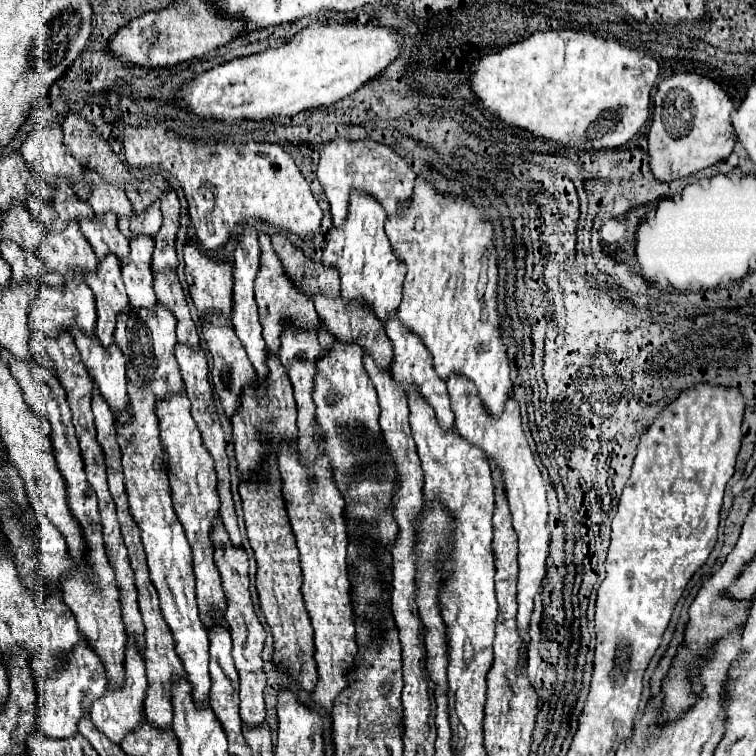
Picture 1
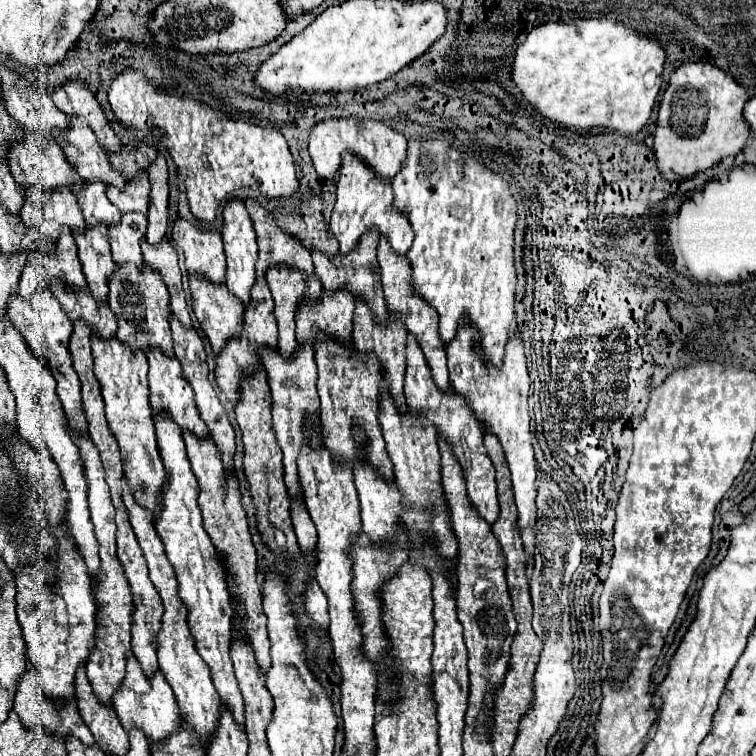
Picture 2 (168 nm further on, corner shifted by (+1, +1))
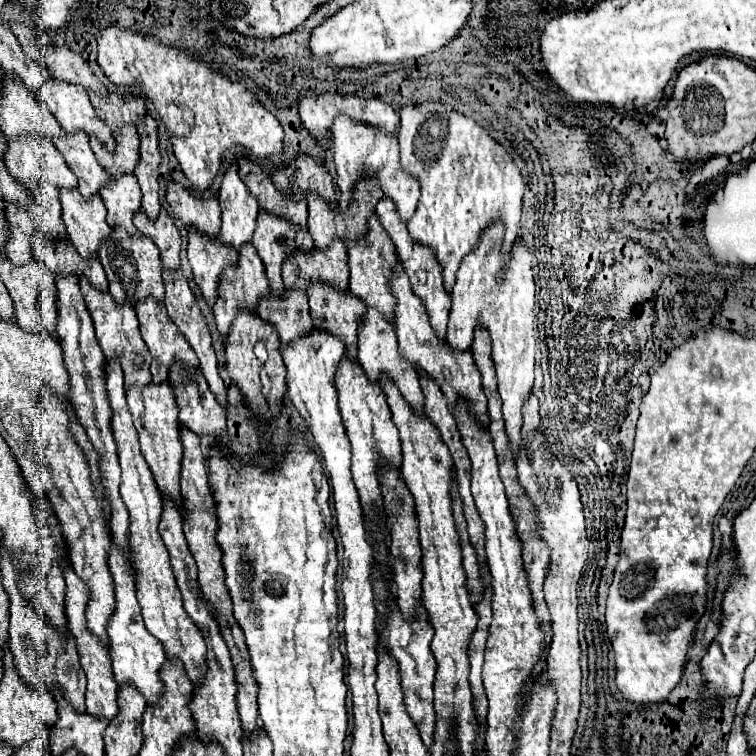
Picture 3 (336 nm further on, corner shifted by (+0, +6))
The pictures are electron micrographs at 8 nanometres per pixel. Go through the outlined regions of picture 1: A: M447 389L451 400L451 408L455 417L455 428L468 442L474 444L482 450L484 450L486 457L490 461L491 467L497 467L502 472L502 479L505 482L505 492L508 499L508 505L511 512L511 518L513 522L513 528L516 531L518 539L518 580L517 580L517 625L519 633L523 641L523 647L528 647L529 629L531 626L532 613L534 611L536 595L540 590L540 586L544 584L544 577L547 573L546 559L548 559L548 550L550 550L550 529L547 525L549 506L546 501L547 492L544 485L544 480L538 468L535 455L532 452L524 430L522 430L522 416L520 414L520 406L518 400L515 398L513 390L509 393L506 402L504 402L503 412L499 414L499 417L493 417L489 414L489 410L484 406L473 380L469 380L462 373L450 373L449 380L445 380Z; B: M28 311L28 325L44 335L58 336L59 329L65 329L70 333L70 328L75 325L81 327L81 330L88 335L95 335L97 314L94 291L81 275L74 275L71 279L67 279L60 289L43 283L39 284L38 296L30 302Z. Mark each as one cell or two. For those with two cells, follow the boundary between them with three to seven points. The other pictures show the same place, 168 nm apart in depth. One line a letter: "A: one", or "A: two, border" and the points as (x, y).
A: one
B: one

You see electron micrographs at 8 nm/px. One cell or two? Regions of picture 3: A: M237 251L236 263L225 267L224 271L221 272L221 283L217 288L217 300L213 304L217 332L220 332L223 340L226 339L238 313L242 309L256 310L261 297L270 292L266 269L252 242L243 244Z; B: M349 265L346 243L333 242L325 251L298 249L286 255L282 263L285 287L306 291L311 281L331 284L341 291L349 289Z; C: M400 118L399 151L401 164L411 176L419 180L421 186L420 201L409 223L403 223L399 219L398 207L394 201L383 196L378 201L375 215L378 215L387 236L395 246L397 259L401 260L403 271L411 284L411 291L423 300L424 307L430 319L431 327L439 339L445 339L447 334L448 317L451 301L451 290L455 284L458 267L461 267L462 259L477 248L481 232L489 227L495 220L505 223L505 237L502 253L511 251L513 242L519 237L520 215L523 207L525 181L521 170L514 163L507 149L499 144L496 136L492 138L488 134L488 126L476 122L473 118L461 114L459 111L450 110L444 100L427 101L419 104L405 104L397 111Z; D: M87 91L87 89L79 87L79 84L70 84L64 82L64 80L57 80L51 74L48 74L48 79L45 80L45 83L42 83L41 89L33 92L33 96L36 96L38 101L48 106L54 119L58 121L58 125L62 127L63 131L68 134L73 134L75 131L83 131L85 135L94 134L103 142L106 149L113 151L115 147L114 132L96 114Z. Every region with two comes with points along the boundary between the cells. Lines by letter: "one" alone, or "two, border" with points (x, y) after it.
A: one
B: one
C: two, border (407, 223), (410, 236), (434, 252), (434, 257), (442, 269), (442, 283), (450, 293)
D: one

